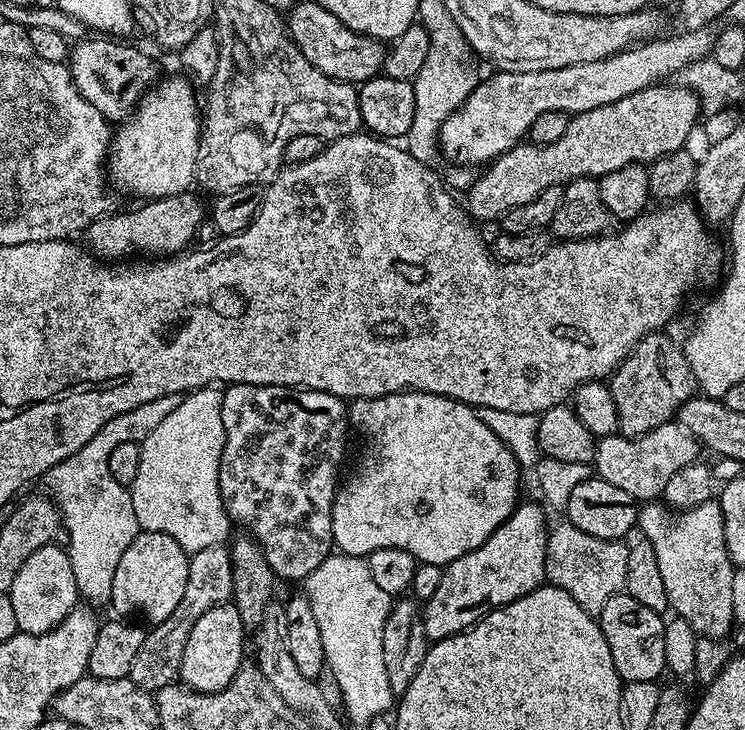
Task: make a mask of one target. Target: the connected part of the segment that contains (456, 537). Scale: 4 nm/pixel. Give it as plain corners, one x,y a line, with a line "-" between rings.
409,390
386,394
378,398
358,398
347,405
347,410
349,425
364,439
364,449
360,452
360,461
357,462
352,477
348,481
345,479
337,487
332,507
332,542
343,555
366,558
374,550
386,550
386,546
394,546
398,550
406,550
410,554
414,554
416,561
421,564
447,566
450,562
462,558
467,552
473,552
478,546
485,544
490,538
490,534
494,534
494,530
498,530
498,526
502,526
502,522
506,522
512,517
512,512
521,499
520,475
522,475
522,469
517,464
514,454
502,442
502,438
498,438
498,434
494,434
494,430
490,430
490,426
486,426
486,422
482,422
482,418
478,418
476,409
471,404
463,404
438,394

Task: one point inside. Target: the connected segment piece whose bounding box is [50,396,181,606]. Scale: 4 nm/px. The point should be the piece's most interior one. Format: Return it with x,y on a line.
98,514

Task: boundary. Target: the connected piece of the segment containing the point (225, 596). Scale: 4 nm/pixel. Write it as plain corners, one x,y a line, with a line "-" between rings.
219,544
191,553
186,574
186,594
182,594
182,602
174,606
174,614
170,614
170,618
145,631
142,647
138,649
138,658
134,658
134,666
130,666
127,679
133,680
142,690
153,694
162,686
173,683
180,675
186,638
190,638
194,622
202,618
206,610
227,604
231,600
232,558
229,549
224,544

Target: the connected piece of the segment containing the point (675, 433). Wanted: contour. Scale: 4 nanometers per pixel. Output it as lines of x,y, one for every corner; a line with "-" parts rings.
669,422
641,436
617,434
599,437
596,441
594,472
599,479
610,482
610,486
618,486
618,490
626,490
626,494
630,494
637,502
652,502
663,497
666,482
670,482
670,477
676,471
682,470
682,466
690,466
701,459
700,452
702,453
701,444
694,438
694,434
690,434
690,430
686,430
686,426
678,422

